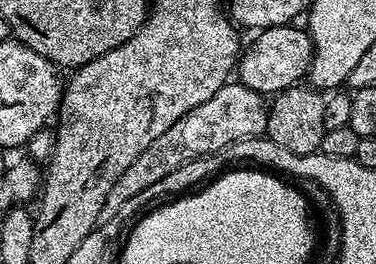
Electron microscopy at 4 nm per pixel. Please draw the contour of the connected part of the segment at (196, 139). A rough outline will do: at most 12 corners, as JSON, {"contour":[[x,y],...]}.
{"contour":[[223,85],[110,187],[98,225],[195,157],[268,132],[268,105]]}

